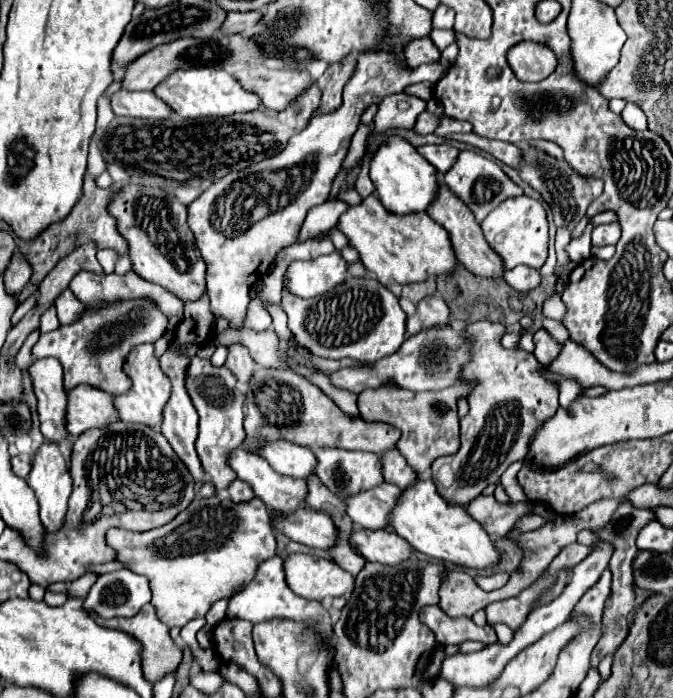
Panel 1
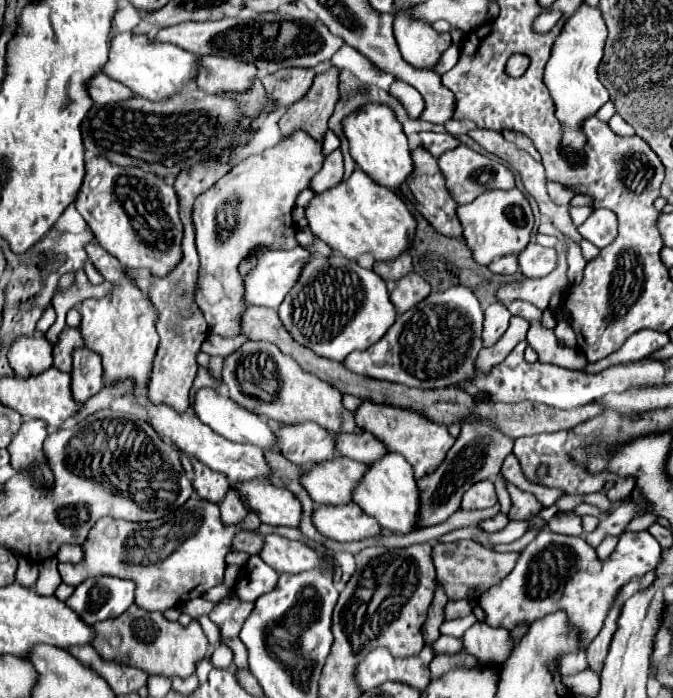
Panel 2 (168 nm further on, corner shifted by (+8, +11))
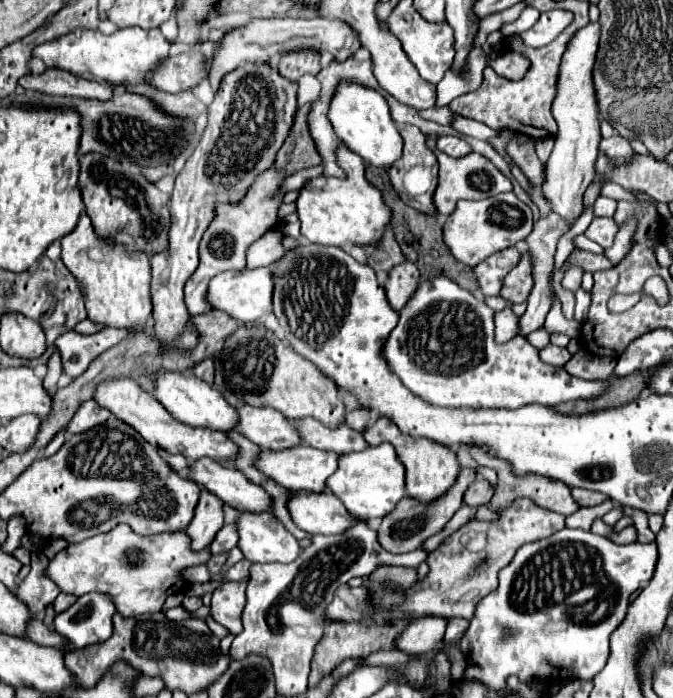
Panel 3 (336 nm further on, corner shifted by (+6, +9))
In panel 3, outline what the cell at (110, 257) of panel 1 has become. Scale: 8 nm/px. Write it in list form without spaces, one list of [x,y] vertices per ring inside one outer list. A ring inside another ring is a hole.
[[[82,212],[78,226],[66,238],[62,238],[62,262],[78,280],[84,280],[86,310],[90,322],[102,324],[106,328],[130,330],[130,336],[140,334],[142,330],[148,328],[148,320],[152,318],[152,296],[150,296],[150,258],[144,252],[126,252],[122,246],[114,244],[110,246],[110,242],[100,240],[94,234],[90,218]]]

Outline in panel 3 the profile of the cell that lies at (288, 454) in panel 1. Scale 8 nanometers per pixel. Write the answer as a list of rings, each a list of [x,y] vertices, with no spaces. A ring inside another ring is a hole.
[[[158,370],[156,376],[158,376],[158,380],[156,380],[154,396],[180,422],[186,422],[190,426],[206,426],[210,430],[222,430],[222,432],[230,432],[238,424],[236,408],[230,406],[226,402],[226,398],[208,382],[204,382],[196,376],[186,376],[180,372],[166,372],[166,370]]]

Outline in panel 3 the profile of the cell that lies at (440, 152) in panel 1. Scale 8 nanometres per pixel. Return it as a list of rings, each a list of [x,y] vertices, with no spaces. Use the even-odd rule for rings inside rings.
[[[438,136],[436,150],[444,152],[448,156],[454,156],[454,158],[460,158],[460,156],[466,156],[472,152],[472,148],[460,136]]]

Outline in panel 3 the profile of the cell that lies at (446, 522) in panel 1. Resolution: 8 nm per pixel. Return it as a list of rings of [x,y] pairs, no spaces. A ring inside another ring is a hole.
[[[380,444],[370,446],[362,452],[350,452],[340,456],[338,470],[328,478],[326,484],[344,502],[346,510],[352,516],[360,520],[384,518],[406,494],[406,468],[402,466],[402,462],[398,462],[394,446]]]

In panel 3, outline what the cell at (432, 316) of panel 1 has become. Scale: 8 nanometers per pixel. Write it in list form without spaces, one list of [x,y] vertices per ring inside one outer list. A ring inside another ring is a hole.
[[[408,260],[390,270],[384,290],[394,310],[400,312],[402,306],[406,306],[406,302],[414,296],[414,290],[418,288],[418,280],[420,280],[418,268]]]

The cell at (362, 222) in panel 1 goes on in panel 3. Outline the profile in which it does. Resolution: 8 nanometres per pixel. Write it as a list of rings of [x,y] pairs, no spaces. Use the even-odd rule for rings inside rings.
[[[340,146],[338,148],[338,164],[346,172],[344,180],[330,178],[330,176],[318,176],[318,178],[314,178],[314,180],[310,180],[302,186],[300,196],[296,200],[300,226],[302,226],[302,236],[308,238],[310,242],[322,244],[322,246],[344,246],[346,242],[350,242],[354,246],[376,246],[382,240],[384,228],[390,226],[392,210],[390,210],[390,206],[386,206],[386,202],[382,198],[382,192],[366,180],[366,164],[360,156],[352,154],[346,146]]]

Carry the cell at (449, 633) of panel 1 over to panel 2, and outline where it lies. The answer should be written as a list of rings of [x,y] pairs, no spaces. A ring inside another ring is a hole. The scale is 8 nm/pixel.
[[[476,622],[464,634],[464,650],[476,656],[480,662],[496,660],[504,664],[514,650],[514,642],[506,630],[488,628],[484,622]]]

